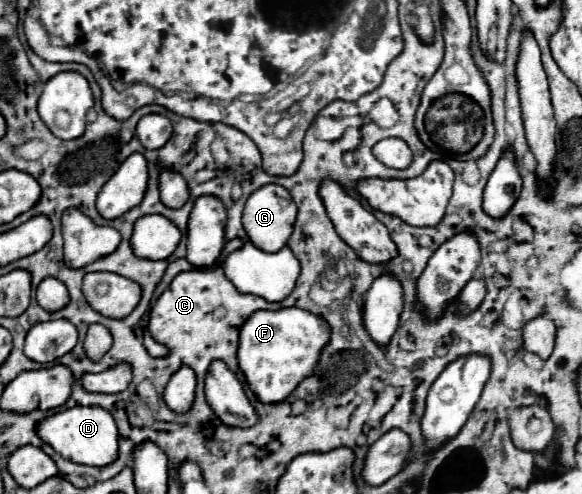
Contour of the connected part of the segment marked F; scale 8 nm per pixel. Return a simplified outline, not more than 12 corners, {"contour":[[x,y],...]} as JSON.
{"contour":[[296,306],[254,312],[238,362],[256,398],[284,402],[330,332]]}

